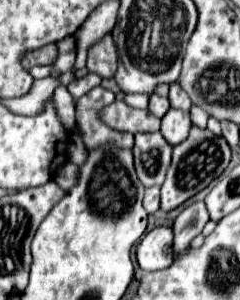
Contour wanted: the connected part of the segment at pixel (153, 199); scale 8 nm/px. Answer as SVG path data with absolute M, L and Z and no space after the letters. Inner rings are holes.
M149 187L145 189L145 201L143 207L147 209L147 213L155 213L159 209L159 187Z

